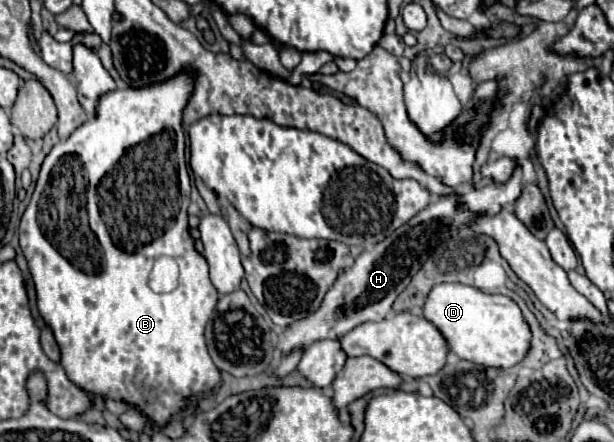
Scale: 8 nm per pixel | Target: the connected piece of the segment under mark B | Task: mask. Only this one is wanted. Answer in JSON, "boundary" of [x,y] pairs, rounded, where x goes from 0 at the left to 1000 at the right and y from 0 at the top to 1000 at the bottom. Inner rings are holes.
{"boundary":[[[295,167],[285,172],[282,181],[272,181],[269,190],[249,190],[249,199],[226,199],[226,204],[191,199],[168,213],[158,231],[155,262],[145,267],[138,281],[132,281],[109,317],[90,326],[86,339],[70,362],[57,434],[31,507],[31,548],[54,624],[64,710],[90,756],[90,769],[99,792],[99,824],[109,837],[112,855],[138,887],[161,891],[168,900],[184,900],[184,905],[207,905],[256,959],[269,959],[279,937],[301,923],[301,905],[311,891],[340,887],[357,864],[357,837],[344,819],[334,778],[334,738],[340,715],[347,710],[357,665],[340,638],[337,593],[327,575],[321,575],[305,511],[311,416],[301,380],[305,371],[301,371],[301,312],[295,285],[295,253],[311,217],[311,204],[314,204],[314,167]],[[112,348],[119,348],[132,367],[132,380],[142,398],[142,430],[112,430]]]}

